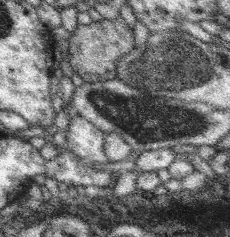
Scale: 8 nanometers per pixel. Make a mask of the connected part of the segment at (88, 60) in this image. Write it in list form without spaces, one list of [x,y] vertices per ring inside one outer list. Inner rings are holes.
[[[123,19],[113,21],[92,22],[90,25],[77,25],[75,32],[67,37],[67,61],[73,74],[83,82],[96,83],[115,78],[119,57],[123,57],[134,47],[132,29],[129,29]]]

